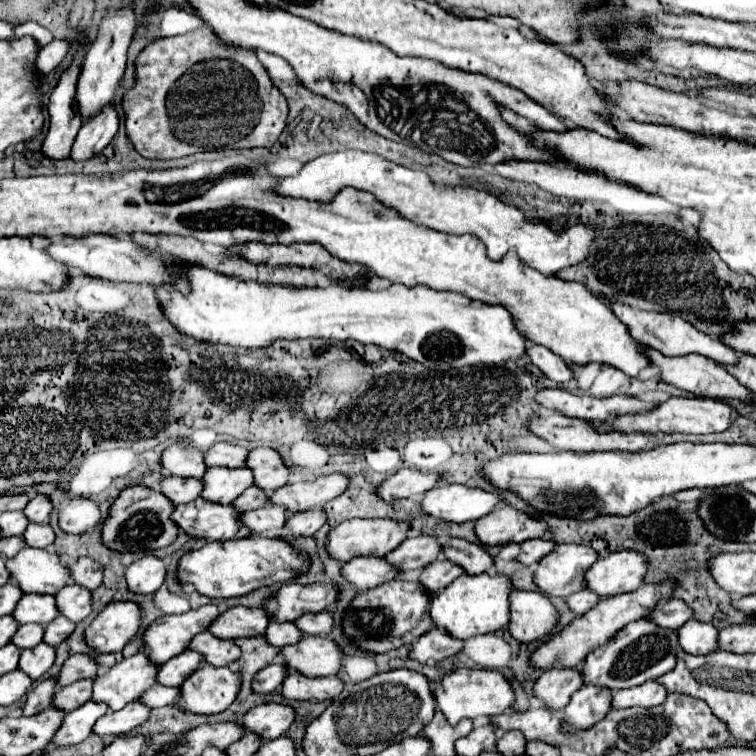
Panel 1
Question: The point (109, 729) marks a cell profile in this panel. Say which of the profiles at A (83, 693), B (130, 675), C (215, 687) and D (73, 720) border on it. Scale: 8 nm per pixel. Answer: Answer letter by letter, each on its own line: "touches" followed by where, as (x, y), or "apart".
A: apart
B: touches (125, 705)
C: apart
D: touches (97, 720)

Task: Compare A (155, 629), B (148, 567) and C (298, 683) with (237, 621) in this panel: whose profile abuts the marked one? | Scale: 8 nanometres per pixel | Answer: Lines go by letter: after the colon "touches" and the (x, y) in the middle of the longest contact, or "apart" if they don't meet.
A: touches (215, 620)
B: apart
C: apart

